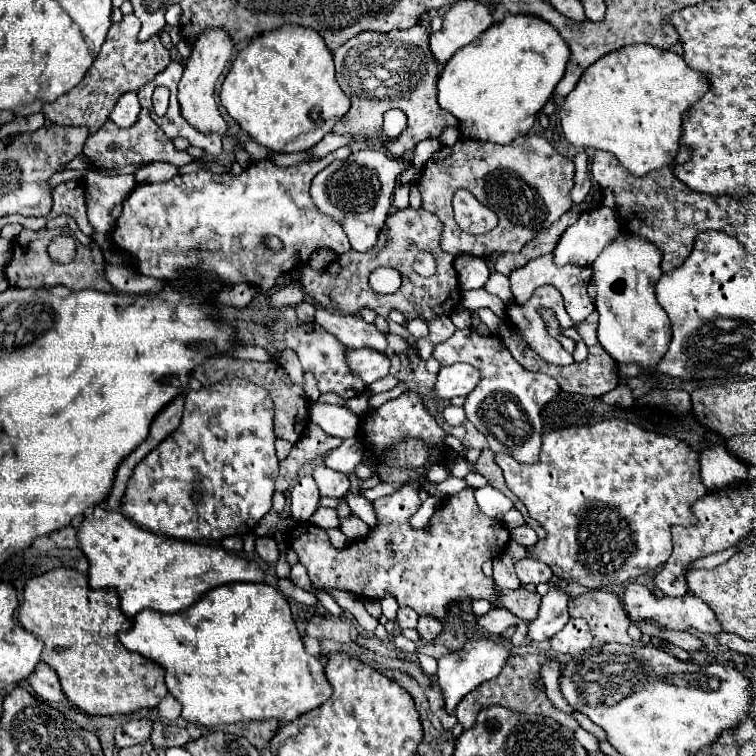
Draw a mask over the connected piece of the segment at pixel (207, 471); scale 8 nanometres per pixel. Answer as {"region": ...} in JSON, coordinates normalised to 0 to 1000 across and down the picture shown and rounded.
{"region":[[[304,500],[280,511],[280,516],[249,516],[243,532],[238,566],[180,616],[161,659],[161,677],[167,685],[177,688],[177,693],[198,704],[251,717],[325,709],[360,672],[362,635],[368,630],[368,606],[362,598],[362,534],[357,521],[352,513],[328,503]]]}

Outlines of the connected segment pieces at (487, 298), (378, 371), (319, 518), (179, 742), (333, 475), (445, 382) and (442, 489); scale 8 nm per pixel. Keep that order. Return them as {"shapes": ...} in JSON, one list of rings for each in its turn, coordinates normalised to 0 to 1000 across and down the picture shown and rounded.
{"shapes":[[[[640,381],[611,386],[611,405],[619,407],[622,413],[632,413],[635,407],[648,407],[661,421],[667,421],[667,413],[669,413],[669,402],[659,392],[646,389]]],[[[474,460],[460,466],[460,481],[471,497],[484,503],[484,508],[492,508],[516,492],[516,474],[508,466],[489,463],[489,460]]],[[[421,672],[421,675],[413,680],[410,690],[413,690],[413,693],[421,693],[421,696],[429,698],[429,701],[434,701],[434,698],[447,698],[447,696],[450,696],[450,688],[447,688],[447,683],[444,683],[444,675],[439,675],[439,672]]],[[[206,952],[201,974],[198,974],[198,981],[204,984],[204,989],[246,987],[251,981],[251,971],[246,968],[246,963],[228,960],[228,958],[214,958],[212,952]]],[[[429,614],[415,619],[415,635],[418,635],[426,656],[450,659],[450,656],[458,656],[463,651],[460,630],[452,627],[452,624],[444,624],[444,622],[439,622]]],[[[601,481],[601,484],[587,484],[579,492],[577,503],[577,524],[595,529],[601,524],[619,524],[635,503],[632,487],[622,481]]],[[[601,630],[590,632],[590,635],[587,635],[585,640],[579,640],[579,643],[574,643],[574,640],[566,638],[566,634],[561,634],[556,636],[556,643],[558,643],[566,653],[571,653],[571,656],[579,656],[579,653],[595,653],[595,656],[601,656],[601,653],[606,653],[606,651],[622,646],[622,643],[616,640],[616,635],[608,635],[608,632],[601,632]]]]}

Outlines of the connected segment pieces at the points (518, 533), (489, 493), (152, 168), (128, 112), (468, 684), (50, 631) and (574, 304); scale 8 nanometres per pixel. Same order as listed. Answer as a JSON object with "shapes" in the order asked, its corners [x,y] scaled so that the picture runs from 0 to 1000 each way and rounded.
{"shapes":[[[[693,693],[693,696],[688,696],[688,698],[680,698],[680,701],[675,704],[675,709],[677,709],[677,714],[683,714],[685,720],[693,720],[693,722],[698,722],[698,725],[712,717],[709,704],[706,704],[698,693]]],[[[640,643],[640,646],[632,646],[630,648],[630,664],[635,669],[635,675],[643,680],[643,683],[651,683],[651,685],[664,685],[672,675],[680,672],[677,661],[669,659],[661,648],[651,646],[651,643]]],[[[209,214],[209,217],[198,217],[198,220],[190,220],[183,228],[177,228],[177,238],[183,243],[188,243],[188,241],[217,241],[217,238],[230,235],[233,230],[235,230],[233,220],[220,217],[220,214]]],[[[167,122],[156,130],[151,146],[146,148],[146,159],[159,169],[169,169],[183,159],[183,148],[185,148],[185,135],[180,122]]],[[[638,844],[630,849],[619,849],[608,862],[601,862],[595,868],[587,868],[579,873],[579,907],[585,913],[585,923],[587,923],[587,939],[598,942],[606,929],[624,915],[627,910],[632,910],[638,902],[651,899],[661,892],[669,870],[672,870],[672,860],[677,860],[672,847],[659,847],[659,844]]],[[[93,751],[66,754],[34,770],[24,823],[58,849],[56,873],[77,892],[85,921],[106,942],[151,947],[206,937],[222,918],[214,897],[217,886],[159,852],[156,836],[169,833],[175,823],[156,807],[153,783],[130,780],[130,791],[119,788],[114,759]]],[[[722,336],[722,339],[714,339],[709,344],[701,344],[690,354],[680,357],[675,362],[675,381],[677,381],[680,397],[685,402],[696,402],[709,381],[728,376],[728,378],[733,378],[735,384],[743,386],[743,394],[749,399],[749,410],[754,415],[757,426],[770,426],[770,423],[775,423],[775,418],[780,413],[786,413],[786,402],[783,402],[783,397],[778,394],[778,386],[775,386],[775,381],[780,376],[780,368],[783,368],[783,360],[780,360],[778,352],[754,352],[754,349],[738,352],[738,349],[733,349],[730,336]]]]}

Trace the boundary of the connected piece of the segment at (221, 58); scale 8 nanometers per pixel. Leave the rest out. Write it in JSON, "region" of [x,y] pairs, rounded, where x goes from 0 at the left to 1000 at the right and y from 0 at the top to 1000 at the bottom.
{"region":[[[272,37],[272,42],[262,48],[262,56],[254,61],[251,77],[246,79],[243,101],[235,111],[235,135],[241,143],[241,153],[267,175],[288,175],[288,177],[299,175],[299,161],[291,153],[283,132],[283,114],[296,87],[302,85],[307,66],[310,66],[310,56],[304,53],[304,48],[299,48],[296,37]]]}

